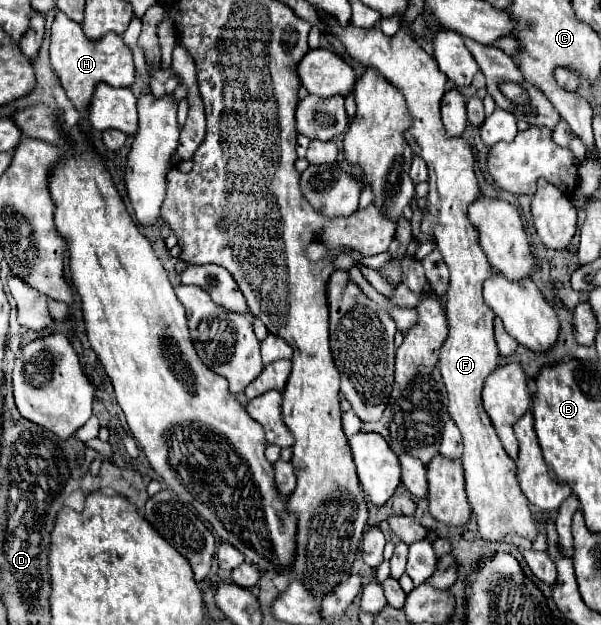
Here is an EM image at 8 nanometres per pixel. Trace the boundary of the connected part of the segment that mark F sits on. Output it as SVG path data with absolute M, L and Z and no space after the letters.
M325 18L333 26L333 34L343 42L347 52L363 66L373 66L385 78L393 82L405 94L409 112L413 114L413 126L409 128L407 142L415 156L421 156L429 168L429 202L421 230L431 232L437 240L437 248L449 268L449 288L445 294L445 310L449 322L449 334L439 354L439 368L447 390L447 412L457 424L463 438L463 470L467 500L479 524L479 534L485 540L499 540L503 534L517 532L529 540L537 536L539 522L529 510L529 502L517 484L515 462L505 454L505 448L483 408L481 390L485 378L499 366L499 350L493 338L495 312L483 302L483 282L495 274L483 248L479 244L479 232L469 222L467 208L481 196L479 182L475 176L475 160L471 144L461 136L447 136L439 104L445 94L447 78L439 72L433 56L419 48L407 28L401 28L393 38L387 38L376 28L339 26L335 20Z

